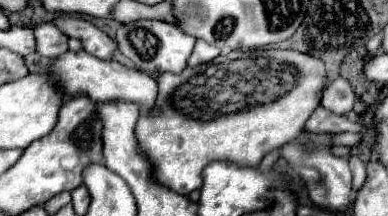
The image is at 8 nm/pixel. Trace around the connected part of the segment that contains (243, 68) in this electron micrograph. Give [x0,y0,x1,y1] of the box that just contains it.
[136,50,326,194]

